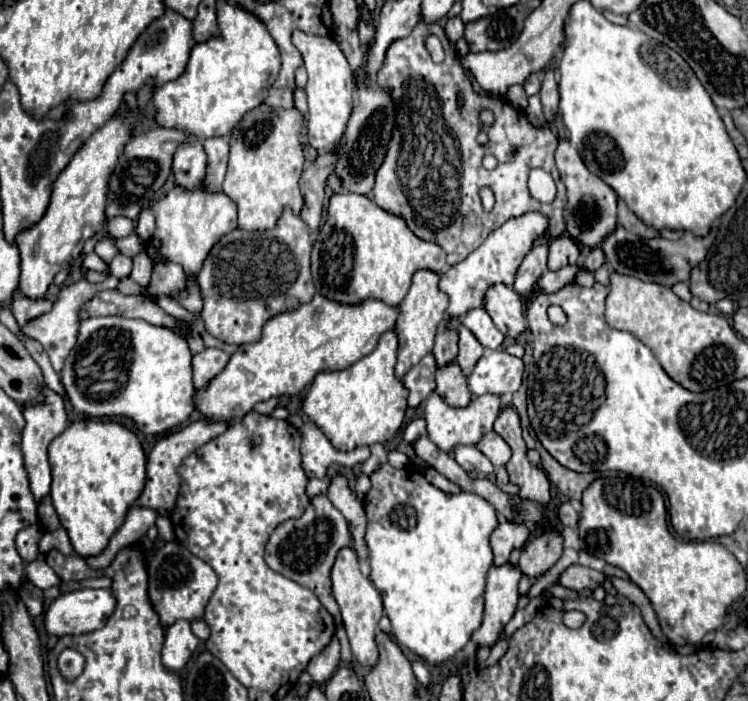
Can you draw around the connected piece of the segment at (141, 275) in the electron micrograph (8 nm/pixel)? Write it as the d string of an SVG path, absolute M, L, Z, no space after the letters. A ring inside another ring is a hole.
M141 252L137 258L133 258L133 270L129 275L139 286L149 286L151 282L151 260L145 252Z

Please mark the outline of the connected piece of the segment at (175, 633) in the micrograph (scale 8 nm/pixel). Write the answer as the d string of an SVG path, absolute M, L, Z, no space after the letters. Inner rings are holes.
M185 620L175 622L165 632L163 658L161 658L163 666L169 672L179 674L183 670L183 666L189 662L189 658L193 656L197 644L199 644L199 638L191 632L191 624L189 622L185 622Z

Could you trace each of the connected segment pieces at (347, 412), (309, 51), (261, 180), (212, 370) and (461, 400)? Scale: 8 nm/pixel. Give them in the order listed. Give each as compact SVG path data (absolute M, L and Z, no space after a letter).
M387 330L369 356L361 358L345 370L323 372L313 380L309 394L303 400L303 412L321 428L321 432L337 450L349 452L359 446L387 442L399 432L405 420L407 402L405 386L393 374L395 362L397 334Z
M301 30L293 32L293 44L303 56L303 66L309 74L305 94L307 94L307 104L309 104L309 146L313 146L317 152L329 150L341 136L347 126L349 114L353 110L353 74L349 70L347 58L343 56L341 48L333 38L317 38L313 34L305 34Z
M261 104L233 128L231 132L231 148L229 148L229 164L227 174L223 180L223 194L227 194L237 204L239 214L239 228L241 230L271 230L285 206L293 208L293 214L299 214L303 206L303 196L299 192L299 176L303 172L303 148L299 142L299 128L301 128L301 114L297 108L293 110L269 110L269 106Z
M205 348L193 356L193 384L195 390L203 390L229 362L229 354L219 348Z
M457 362L445 366L445 370L437 370L435 392L453 408L465 408L473 400L473 394L467 388L467 376L461 372Z

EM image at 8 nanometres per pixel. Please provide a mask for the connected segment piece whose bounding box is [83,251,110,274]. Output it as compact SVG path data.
M95 252L89 253L83 260L83 267L94 270L100 273L110 273L109 265L107 265L105 262L95 254Z

